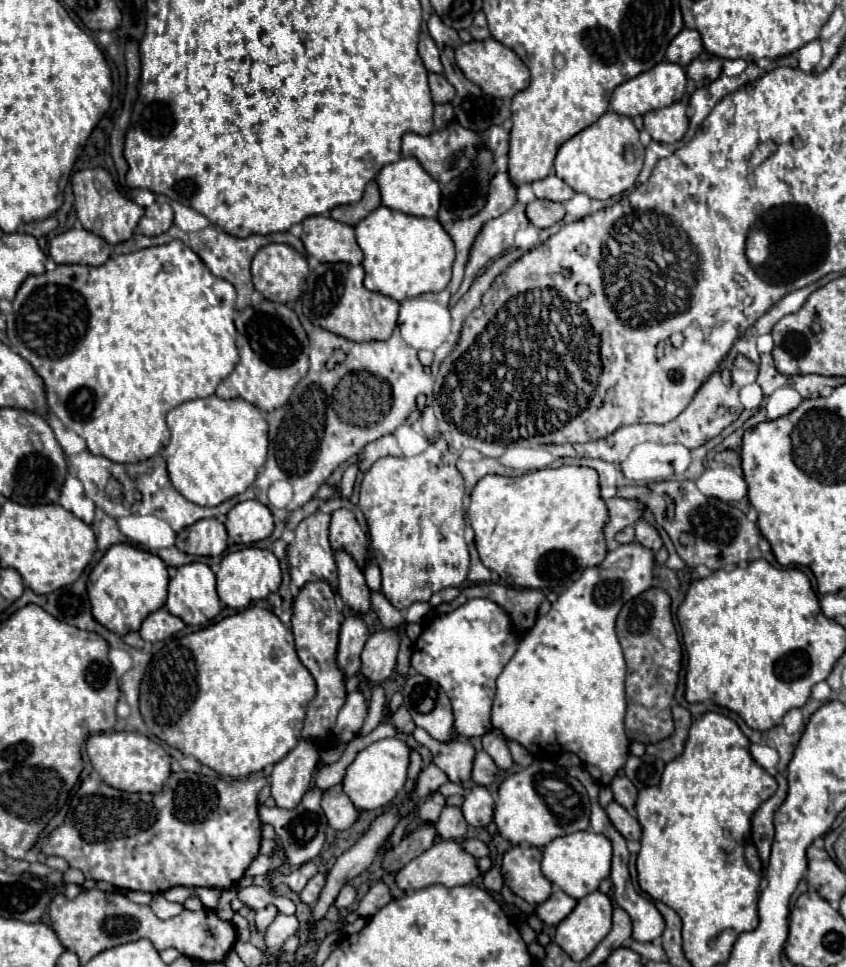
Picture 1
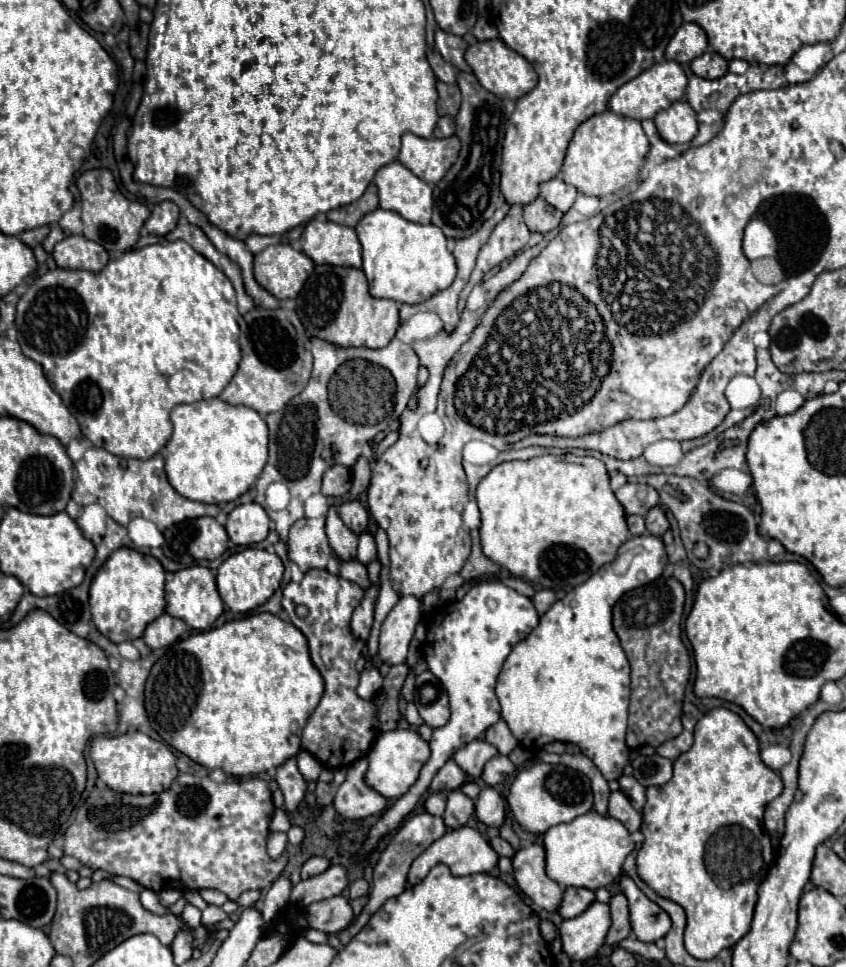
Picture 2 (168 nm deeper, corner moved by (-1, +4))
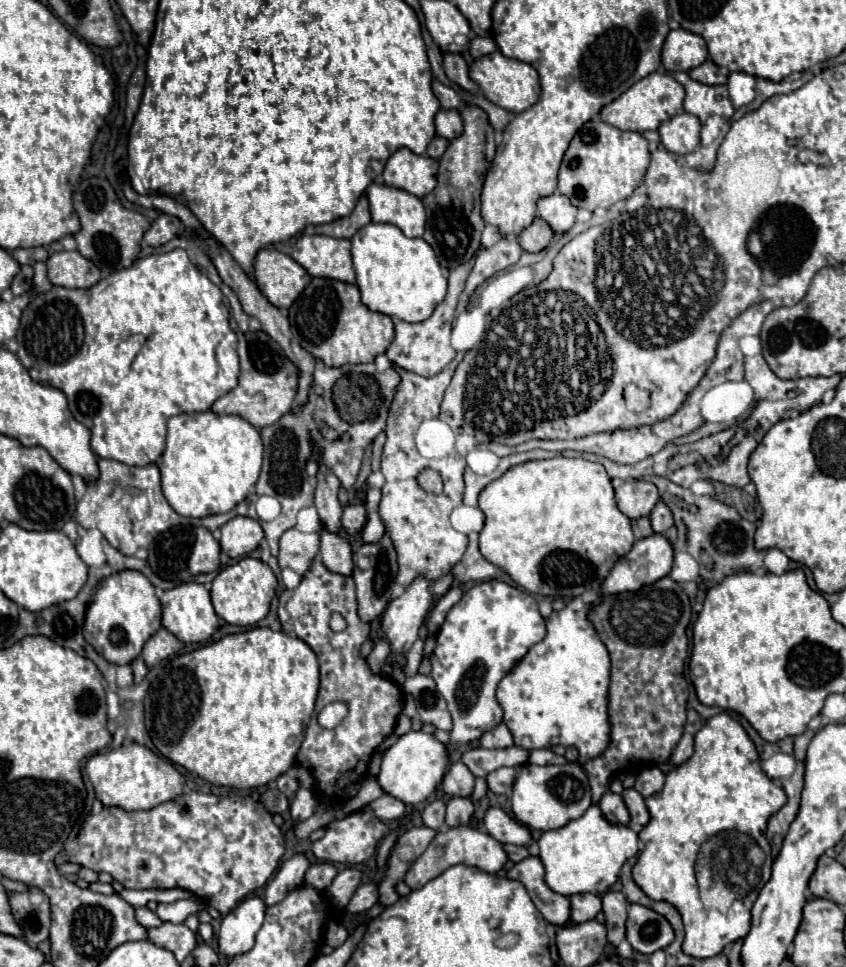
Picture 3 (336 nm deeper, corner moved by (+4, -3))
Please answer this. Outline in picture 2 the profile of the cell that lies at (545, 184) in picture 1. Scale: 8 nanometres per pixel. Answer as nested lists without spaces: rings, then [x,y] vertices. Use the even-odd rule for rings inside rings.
[[[555,177],[551,181],[541,183],[541,197],[557,211],[567,213],[577,199],[577,189],[573,185],[567,185],[561,177]]]

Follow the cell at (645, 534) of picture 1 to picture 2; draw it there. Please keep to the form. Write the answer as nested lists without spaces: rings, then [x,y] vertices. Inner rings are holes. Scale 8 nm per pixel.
[[[659,505],[653,507],[647,513],[645,523],[647,523],[647,533],[651,533],[655,537],[661,537],[669,529],[669,521],[667,521],[667,517],[665,517],[665,513],[663,513],[663,509]]]

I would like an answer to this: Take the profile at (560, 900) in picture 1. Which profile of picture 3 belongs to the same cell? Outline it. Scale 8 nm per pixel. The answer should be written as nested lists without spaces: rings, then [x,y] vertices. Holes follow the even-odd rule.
[[[572,894],[570,896],[570,918],[576,924],[584,920],[592,920],[600,908],[602,908],[602,902],[596,894]]]

